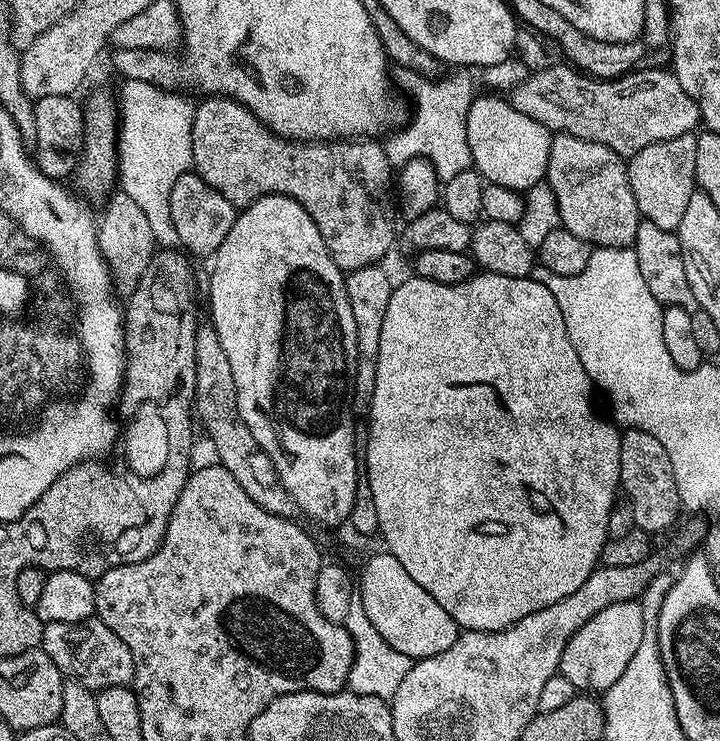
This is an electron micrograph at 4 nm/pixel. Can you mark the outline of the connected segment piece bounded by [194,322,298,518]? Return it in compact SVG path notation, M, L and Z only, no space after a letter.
M204 322L196 329L194 338L194 374L196 375L196 399L194 416L204 427L212 448L216 451L215 459L230 474L234 474L234 482L262 506L262 510L270 510L270 514L287 516L297 515L296 503L292 495L282 486L278 478L278 470L274 470L274 462L270 462L270 454L254 442L254 434L250 434L250 426L246 426L242 414L238 410L238 394L234 386L234 374L230 370L230 362L226 358L226 350L222 350L222 342L218 342L218 334L211 323Z

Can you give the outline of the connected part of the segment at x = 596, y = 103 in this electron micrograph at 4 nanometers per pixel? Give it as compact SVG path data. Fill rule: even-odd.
M561 62L550 69L529 71L525 80L511 89L510 101L515 110L540 122L553 134L598 142L630 158L654 142L692 132L695 124L701 123L696 100L682 90L675 74L660 66L647 67L614 80L597 80Z

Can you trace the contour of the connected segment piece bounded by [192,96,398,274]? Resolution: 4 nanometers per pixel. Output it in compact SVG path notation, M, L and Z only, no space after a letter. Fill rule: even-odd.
M209 96L195 105L192 114L192 168L226 201L235 206L253 204L263 196L289 196L298 201L314 218L330 258L347 274L362 266L380 264L383 256L398 240L398 224L392 213L394 196L394 165L386 158L383 143L372 138L334 140L331 142L305 142L287 140L274 134L246 106L229 96Z

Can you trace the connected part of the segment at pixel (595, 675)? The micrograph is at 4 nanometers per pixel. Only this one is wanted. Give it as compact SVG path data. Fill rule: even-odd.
M633 598L614 602L583 624L566 642L560 659L559 675L570 678L577 690L588 694L603 694L618 678L622 678L622 670L626 670L630 658L638 650L644 637L644 611L640 600Z

